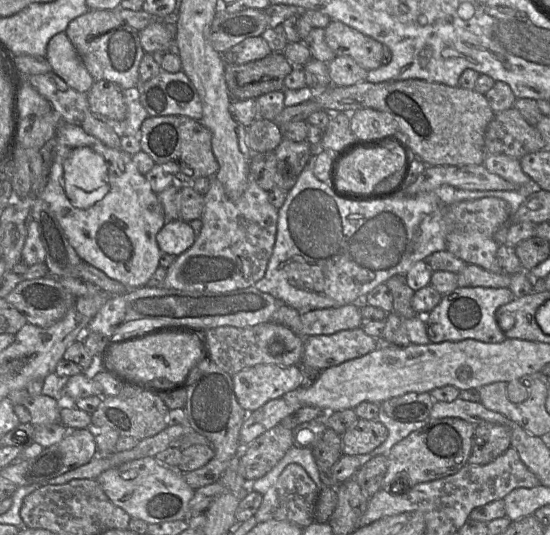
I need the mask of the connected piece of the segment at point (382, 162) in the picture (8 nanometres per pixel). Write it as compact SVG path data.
M400 145L379 149L360 149L345 158L338 169L336 183L343 190L368 192L405 167L407 153Z

